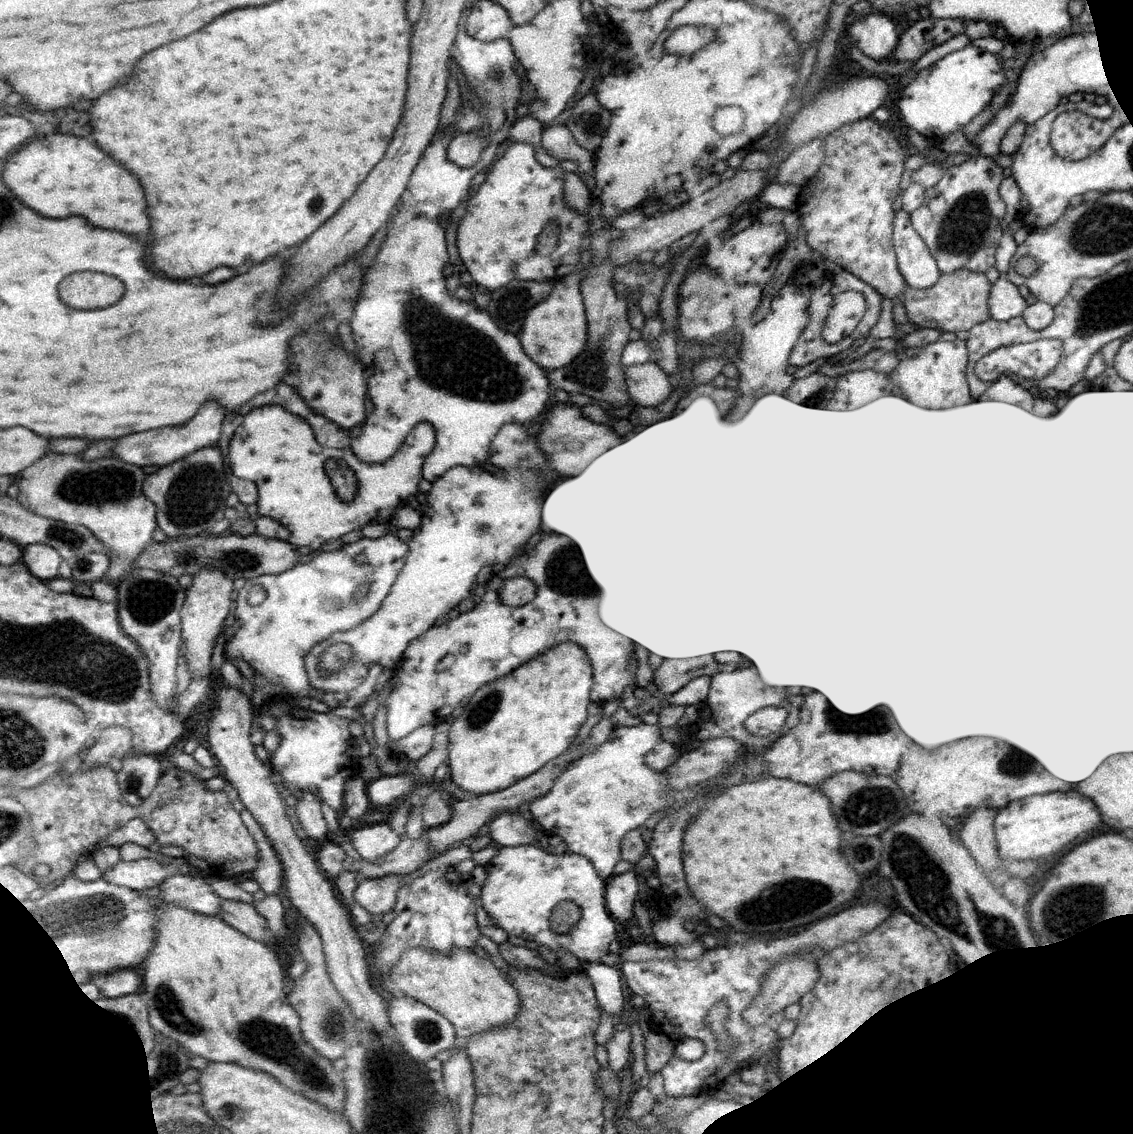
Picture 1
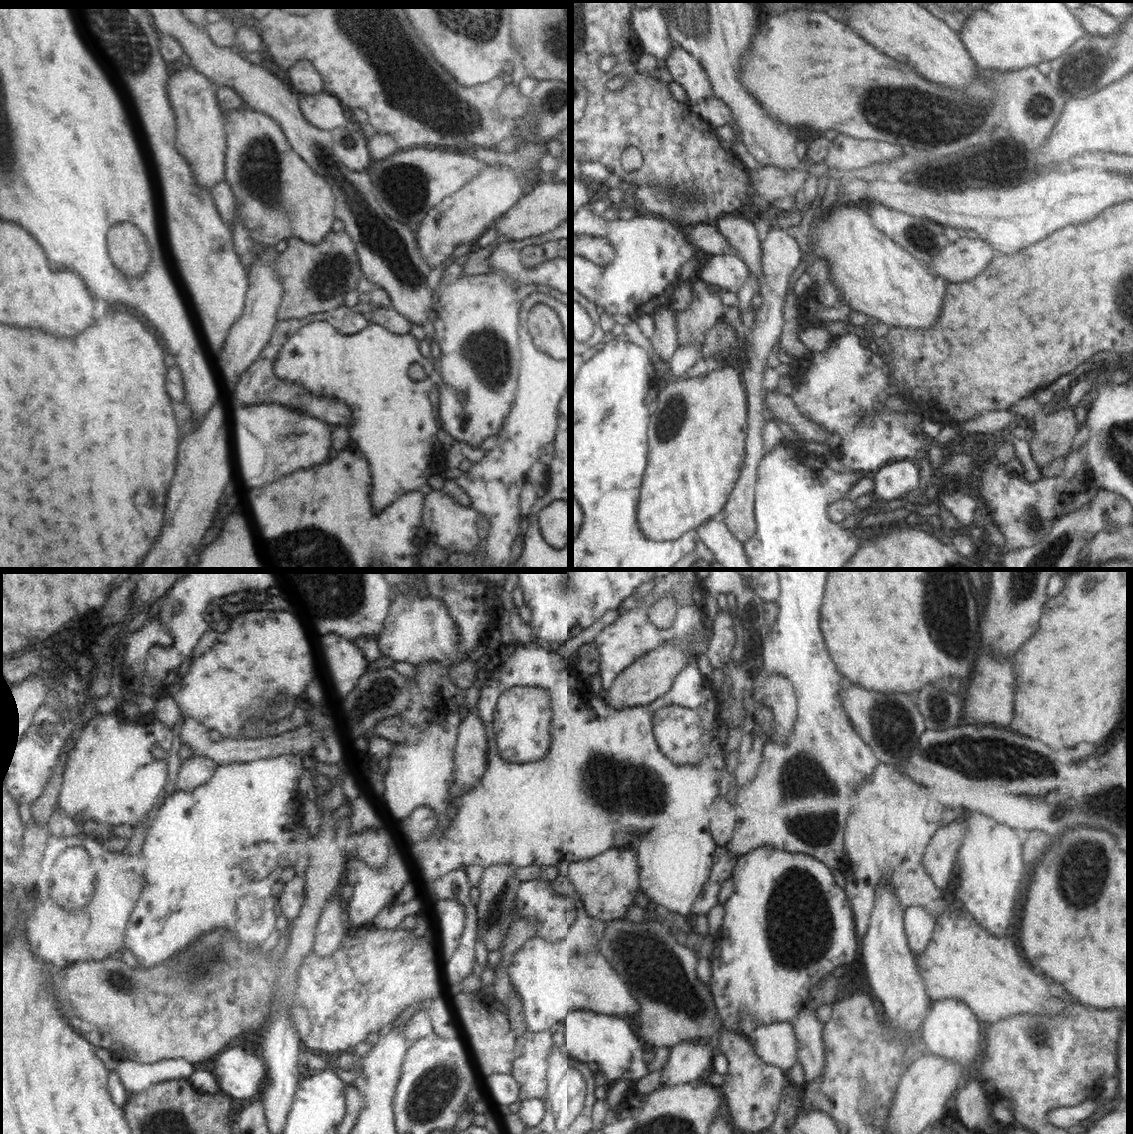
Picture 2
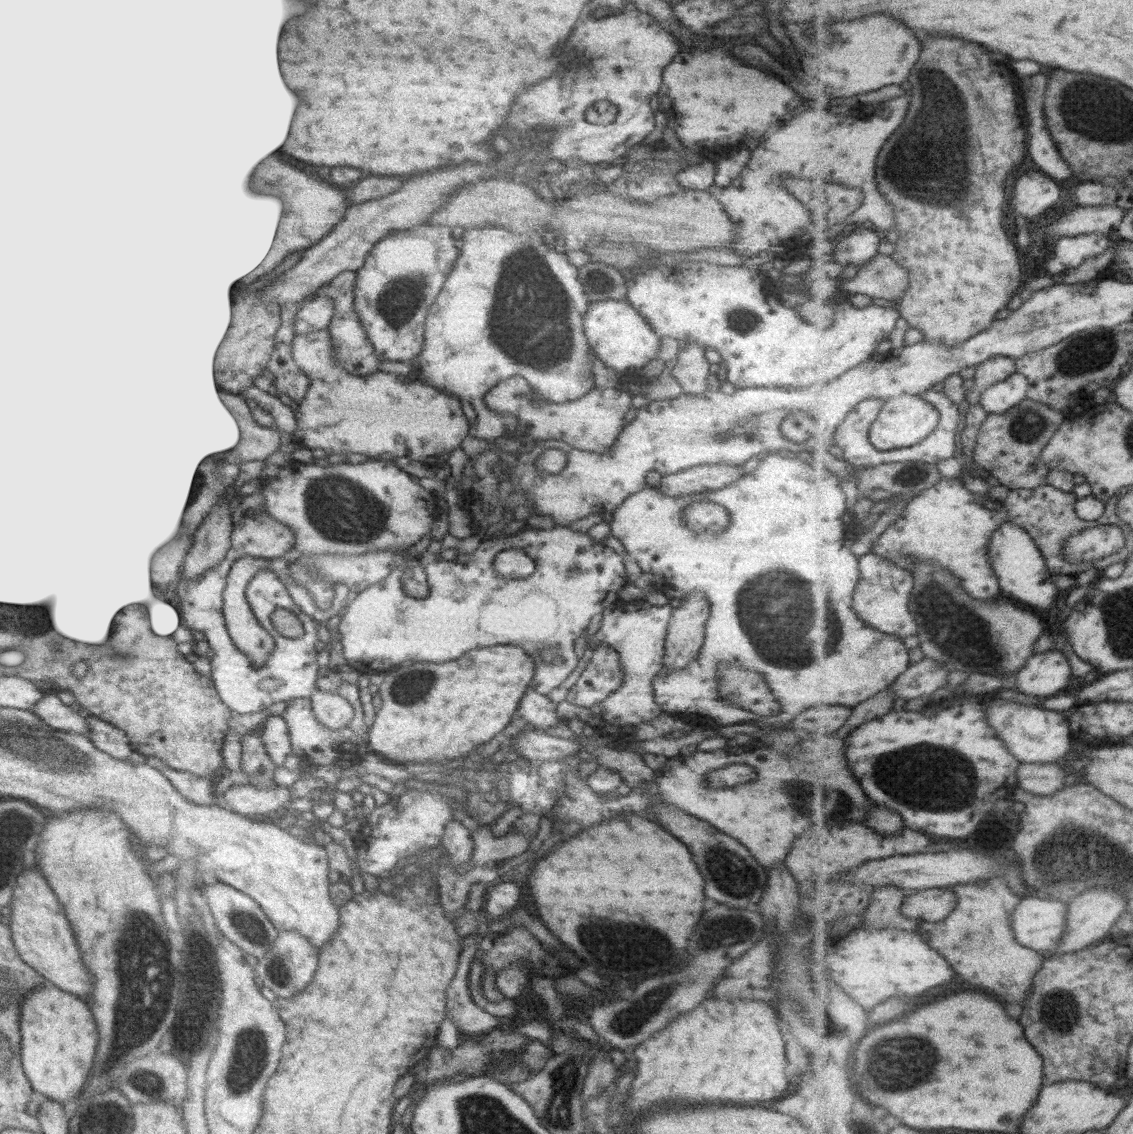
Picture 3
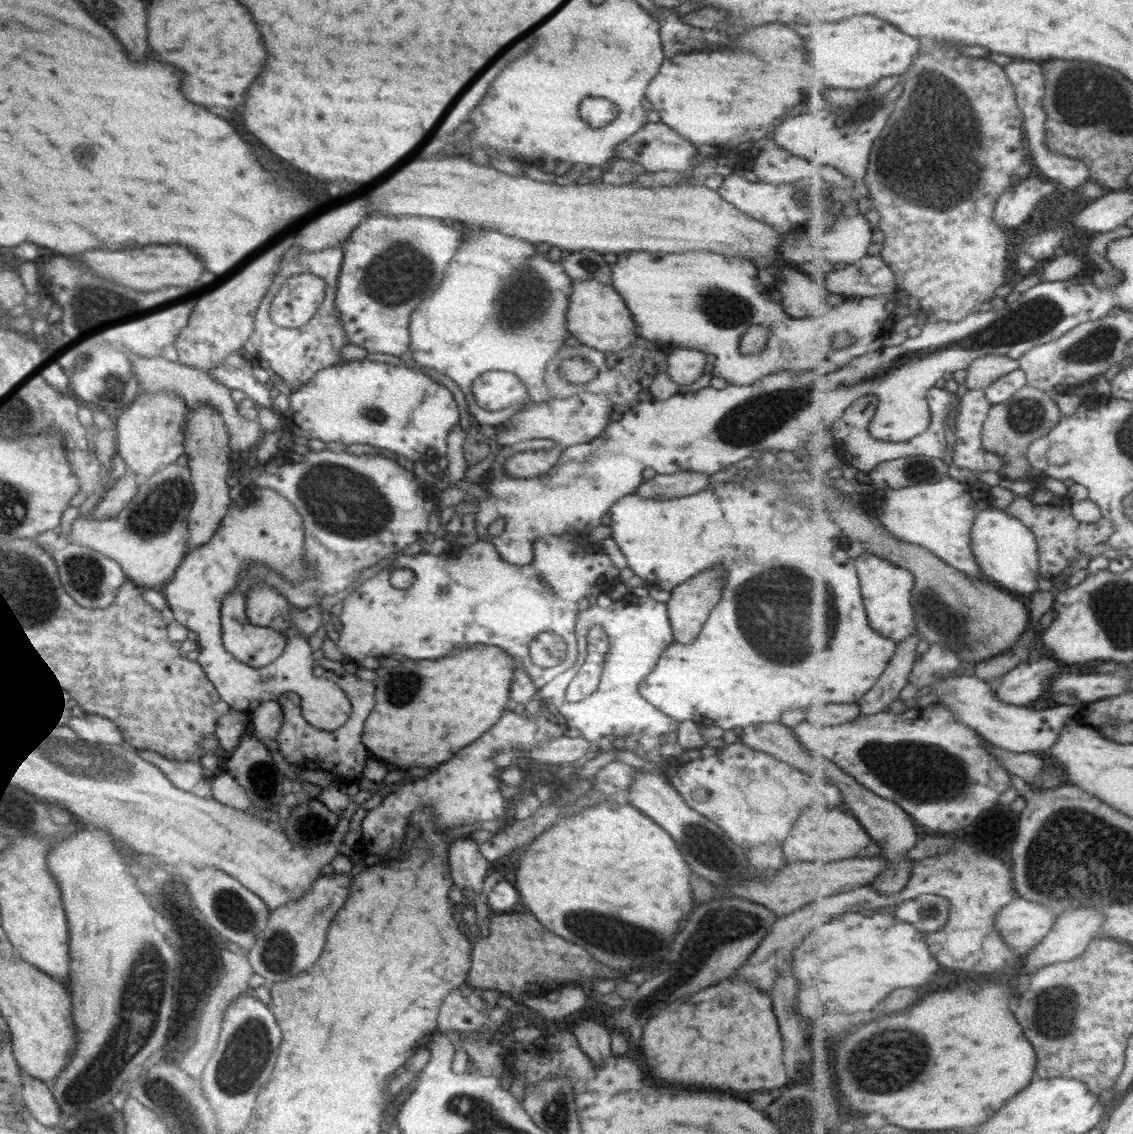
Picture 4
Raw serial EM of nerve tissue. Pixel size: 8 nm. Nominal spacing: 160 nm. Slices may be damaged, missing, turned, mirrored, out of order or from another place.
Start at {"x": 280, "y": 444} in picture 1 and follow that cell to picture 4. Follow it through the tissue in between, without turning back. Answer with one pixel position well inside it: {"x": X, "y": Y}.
{"x": 391, "y": 408}

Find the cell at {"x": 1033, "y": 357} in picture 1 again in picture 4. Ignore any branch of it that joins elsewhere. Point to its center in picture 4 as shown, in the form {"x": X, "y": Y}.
{"x": 1112, "y": 448}

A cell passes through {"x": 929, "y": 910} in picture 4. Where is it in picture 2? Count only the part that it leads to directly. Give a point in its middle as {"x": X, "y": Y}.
{"x": 920, "y": 925}

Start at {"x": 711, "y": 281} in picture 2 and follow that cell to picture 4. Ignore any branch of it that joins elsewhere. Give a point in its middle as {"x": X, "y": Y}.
{"x": 264, "y": 721}

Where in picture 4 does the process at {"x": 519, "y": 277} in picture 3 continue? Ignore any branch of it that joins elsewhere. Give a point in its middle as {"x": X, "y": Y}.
{"x": 501, "y": 308}

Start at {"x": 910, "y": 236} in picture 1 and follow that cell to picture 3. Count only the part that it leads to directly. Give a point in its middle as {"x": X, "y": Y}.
{"x": 999, "y": 398}

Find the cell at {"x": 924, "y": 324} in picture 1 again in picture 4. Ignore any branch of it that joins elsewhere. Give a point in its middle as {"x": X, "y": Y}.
{"x": 1009, "y": 427}

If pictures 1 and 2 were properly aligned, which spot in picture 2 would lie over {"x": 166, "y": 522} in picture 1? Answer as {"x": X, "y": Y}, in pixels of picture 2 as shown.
{"x": 343, "y": 238}

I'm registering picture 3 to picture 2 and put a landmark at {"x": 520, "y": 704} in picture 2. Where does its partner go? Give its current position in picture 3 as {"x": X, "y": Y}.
{"x": 687, "y": 521}

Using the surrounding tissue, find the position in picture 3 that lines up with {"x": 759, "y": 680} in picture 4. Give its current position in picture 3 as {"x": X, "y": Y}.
{"x": 760, "y": 682}

